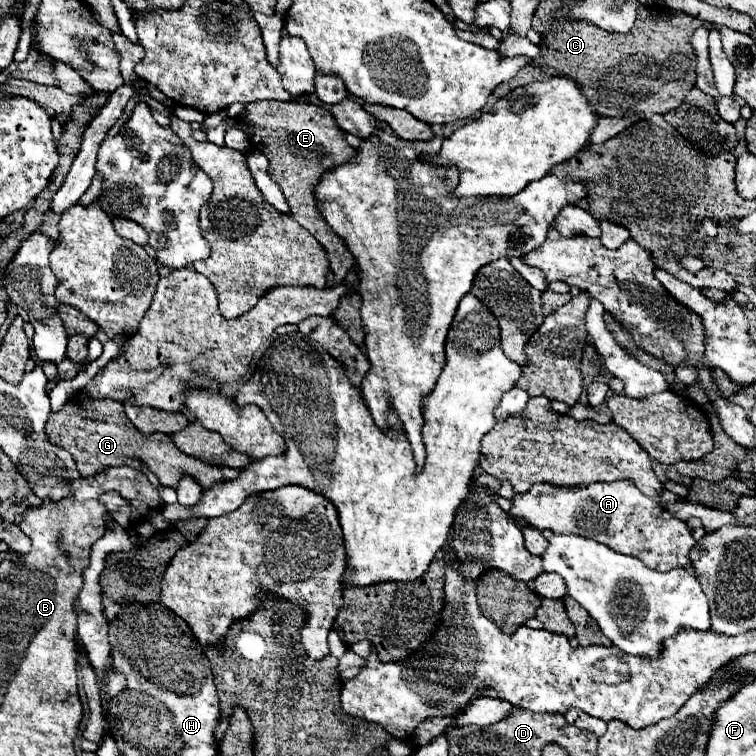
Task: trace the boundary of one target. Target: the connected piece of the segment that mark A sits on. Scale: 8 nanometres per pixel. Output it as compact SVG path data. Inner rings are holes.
M614 480L614 482L594 482L594 484L580 484L580 486L554 486L554 484L536 484L526 494L516 494L512 498L512 516L526 518L538 530L552 530L554 534L576 534L592 540L600 540L608 544L608 548L636 556L648 568L658 572L668 572L674 568L684 568L690 564L690 550L696 544L686 522L668 516L660 504L648 500L630 480Z

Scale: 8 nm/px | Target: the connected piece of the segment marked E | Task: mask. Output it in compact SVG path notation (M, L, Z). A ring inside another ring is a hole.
M278 100L252 102L244 104L244 112L240 114L240 118L254 124L250 144L254 150L262 152L270 160L270 176L282 188L290 204L292 218L296 218L298 224L306 228L326 250L326 256L334 270L332 286L342 284L346 274L354 268L356 260L348 246L344 244L344 240L336 232L332 232L324 216L320 216L314 204L312 188L316 186L316 180L320 180L320 176L328 172L328 168L336 168L344 164L344 160L352 160L356 150L346 142L334 116L326 108L310 102L278 102Z

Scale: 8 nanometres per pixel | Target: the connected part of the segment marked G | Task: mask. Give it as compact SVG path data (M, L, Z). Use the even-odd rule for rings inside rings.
M86 396L86 408L82 402L70 400L60 412L50 414L46 424L46 436L52 444L68 450L78 466L82 476L94 476L96 472L128 464L128 460L142 458L142 462L158 476L162 486L176 488L182 476L194 478L202 490L208 490L216 482L226 482L228 478L220 468L204 464L202 460L180 452L168 434L142 434L124 414L122 402L116 400L92 400Z

